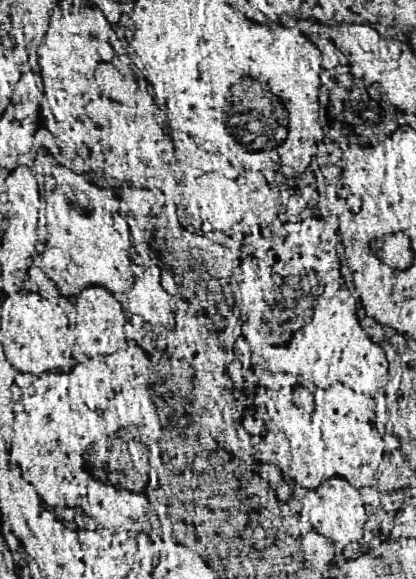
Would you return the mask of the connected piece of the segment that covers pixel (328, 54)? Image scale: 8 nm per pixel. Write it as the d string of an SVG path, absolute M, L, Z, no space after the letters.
M313 36L311 38L317 46L319 46L319 50L323 52L323 68L325 70L333 70L333 68L337 68L337 54L339 54L339 50L335 48L335 44L331 42L331 40L327 40L327 38L321 38L321 36Z

